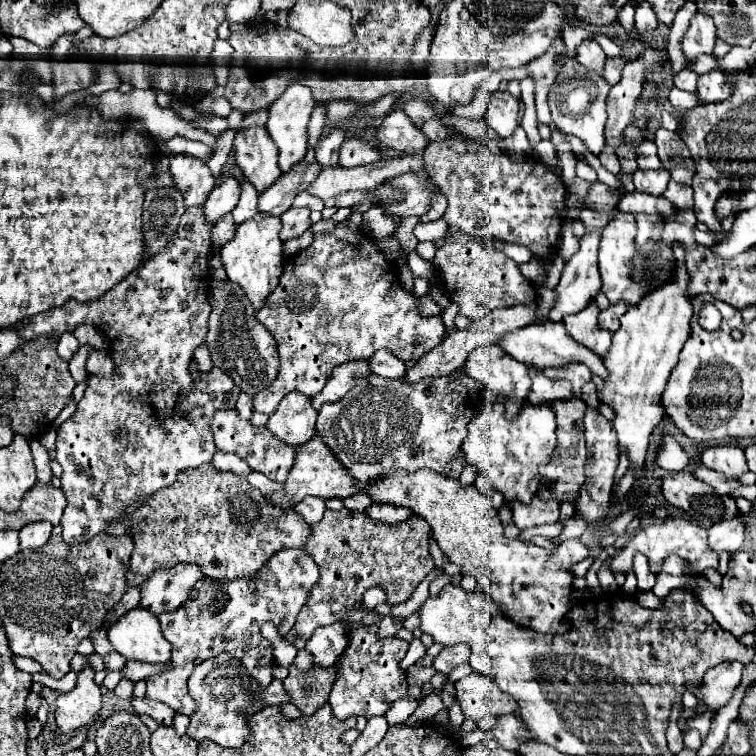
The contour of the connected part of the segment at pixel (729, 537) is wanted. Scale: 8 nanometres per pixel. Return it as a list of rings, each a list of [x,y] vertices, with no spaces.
[[[737,518],[713,524],[709,528],[709,546],[715,554],[721,554],[721,552],[733,554],[743,544],[743,532],[745,532],[745,526]]]

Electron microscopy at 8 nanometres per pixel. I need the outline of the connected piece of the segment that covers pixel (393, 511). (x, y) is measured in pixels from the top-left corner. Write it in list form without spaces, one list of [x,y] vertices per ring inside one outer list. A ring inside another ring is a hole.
[[[373,502],[367,510],[365,510],[371,518],[375,520],[381,520],[385,524],[399,524],[399,522],[405,522],[411,518],[411,510],[409,508],[403,508],[403,506],[389,506],[389,504],[377,504]]]

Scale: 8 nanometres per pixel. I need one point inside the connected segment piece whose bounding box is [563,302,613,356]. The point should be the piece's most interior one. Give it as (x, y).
(583, 326)

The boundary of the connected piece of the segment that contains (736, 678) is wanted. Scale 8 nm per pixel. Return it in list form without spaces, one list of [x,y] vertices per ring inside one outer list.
[[[721,662],[721,664],[713,666],[705,674],[705,678],[703,678],[705,684],[701,686],[701,690],[695,696],[701,698],[709,706],[709,710],[717,712],[731,700],[735,688],[741,682],[743,668],[745,668],[745,664],[741,664],[741,662]]]

